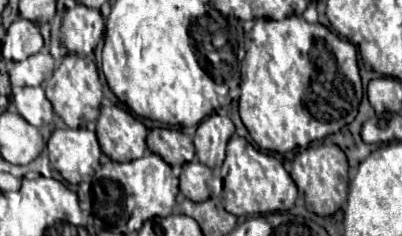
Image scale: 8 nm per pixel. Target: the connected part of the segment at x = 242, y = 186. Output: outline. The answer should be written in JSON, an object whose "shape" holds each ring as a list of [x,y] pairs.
{"shape":[[[232,136],[226,148],[226,156],[234,156],[230,164],[230,172],[224,178],[222,200],[224,208],[234,216],[248,214],[268,214],[268,212],[286,212],[294,206],[298,190],[290,174],[284,170],[282,162],[270,154],[256,150],[248,140],[240,136]]]}

